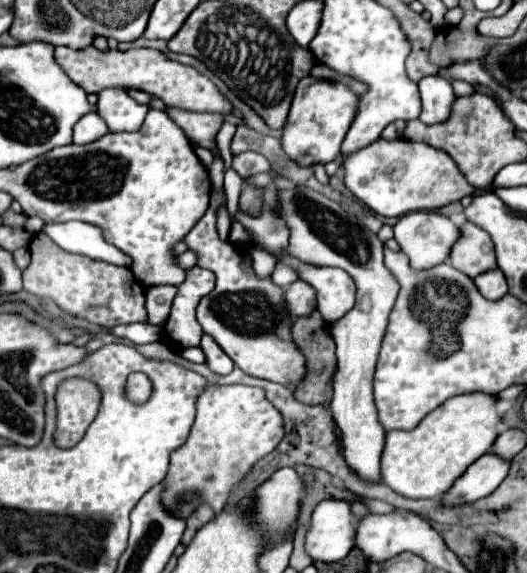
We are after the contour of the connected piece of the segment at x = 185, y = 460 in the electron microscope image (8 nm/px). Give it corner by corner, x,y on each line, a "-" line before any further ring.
207,385
203,393
197,397
197,417
191,427
187,443
183,443
177,451
171,453
169,471
163,479
161,505
173,517
187,519
199,505
209,505
217,515
223,511
223,505
229,497
231,487
243,479
243,475
253,467
253,463
265,457
283,437
283,419
281,413
265,399
265,391
261,387
247,385

